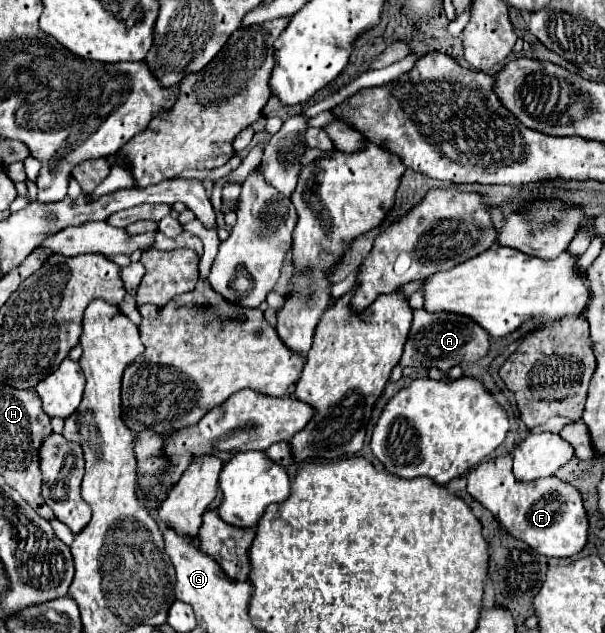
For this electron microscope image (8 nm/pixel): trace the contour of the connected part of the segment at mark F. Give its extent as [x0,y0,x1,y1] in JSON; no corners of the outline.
[466,455,588,557]

